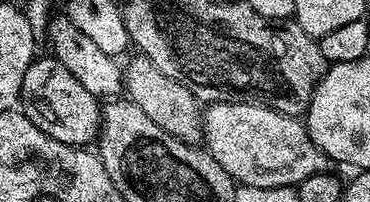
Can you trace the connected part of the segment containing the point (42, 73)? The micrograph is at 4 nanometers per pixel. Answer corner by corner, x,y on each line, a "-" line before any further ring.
52,56
34,57
23,75
19,106
35,128
68,146
88,147
101,133
102,103

